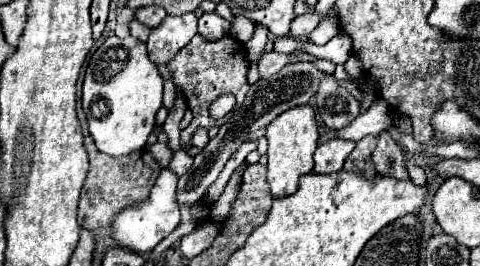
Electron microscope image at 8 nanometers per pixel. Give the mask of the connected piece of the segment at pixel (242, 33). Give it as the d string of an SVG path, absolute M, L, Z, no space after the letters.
M233 17L231 21L231 31L229 31L237 41L245 43L253 37L253 23L249 19L243 19L243 17Z

